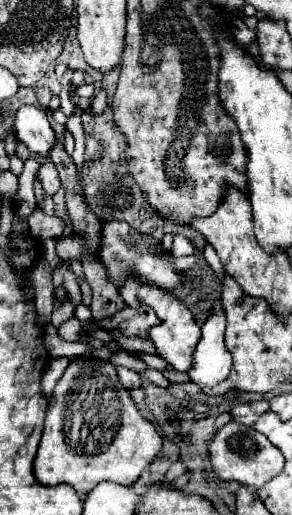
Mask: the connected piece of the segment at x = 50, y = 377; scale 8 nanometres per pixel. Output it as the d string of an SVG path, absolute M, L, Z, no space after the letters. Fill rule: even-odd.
M51 358L50 362L48 361L42 375L42 392L48 398L52 396L52 390L54 390L56 382L60 380L68 364L69 360L67 358Z

